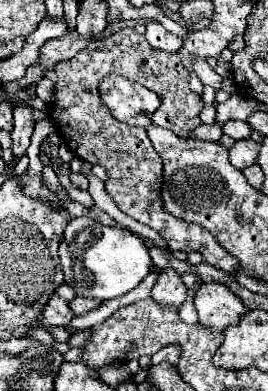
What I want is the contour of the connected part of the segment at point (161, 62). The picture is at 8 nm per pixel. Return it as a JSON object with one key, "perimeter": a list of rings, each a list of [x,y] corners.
{"perimeter":[[[125,27],[111,37],[93,41],[87,49],[79,51],[75,57],[67,61],[59,61],[55,65],[57,83],[53,91],[53,109],[49,109],[49,117],[55,123],[59,135],[67,143],[67,147],[91,165],[101,165],[107,171],[105,191],[117,203],[117,207],[155,229],[169,245],[171,251],[201,251],[205,263],[215,265],[227,273],[239,269],[239,261],[231,257],[217,241],[211,237],[207,229],[195,223],[185,223],[179,217],[173,217],[161,199],[163,189],[163,159],[153,151],[153,145],[141,127],[131,127],[127,123],[117,121],[111,111],[103,105],[99,97],[99,83],[109,75],[121,75],[141,83],[143,87],[155,91],[161,97],[161,107],[153,113],[153,123],[165,129],[175,131],[177,137],[187,139],[191,131],[201,125],[199,113],[203,109],[203,101],[197,93],[189,89],[189,73],[181,65],[179,55],[153,49],[147,45],[143,35],[137,35],[131,27]]]}

